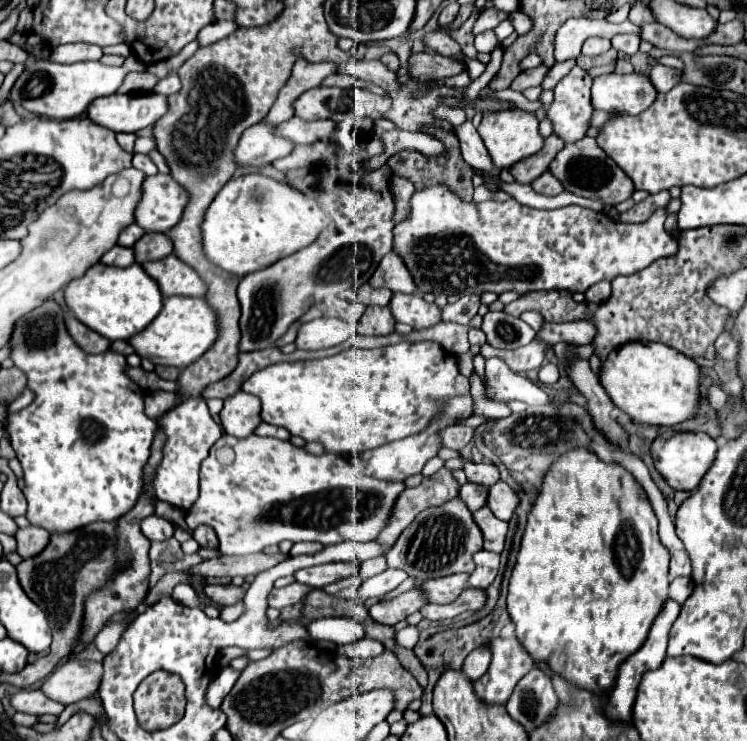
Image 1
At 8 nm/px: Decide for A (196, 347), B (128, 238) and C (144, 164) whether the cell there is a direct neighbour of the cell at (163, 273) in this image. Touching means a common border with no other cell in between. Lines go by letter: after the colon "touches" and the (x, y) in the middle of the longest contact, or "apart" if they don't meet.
A: touches (184, 296)
B: apart
C: apart

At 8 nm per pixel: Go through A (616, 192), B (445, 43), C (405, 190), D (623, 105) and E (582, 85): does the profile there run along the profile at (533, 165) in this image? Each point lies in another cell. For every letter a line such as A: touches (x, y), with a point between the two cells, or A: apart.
A: touches (555, 156)
B: apart
C: apart
D: apart
E: touches (560, 137)

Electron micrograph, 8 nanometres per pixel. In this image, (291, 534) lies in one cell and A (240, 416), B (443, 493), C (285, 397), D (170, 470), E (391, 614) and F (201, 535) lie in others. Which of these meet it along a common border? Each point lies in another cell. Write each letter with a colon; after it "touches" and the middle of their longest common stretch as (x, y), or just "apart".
A: touches (237, 436)
B: touches (391, 514)
C: touches (338, 453)
D: touches (199, 473)
E: apart
F: touches (212, 530)

